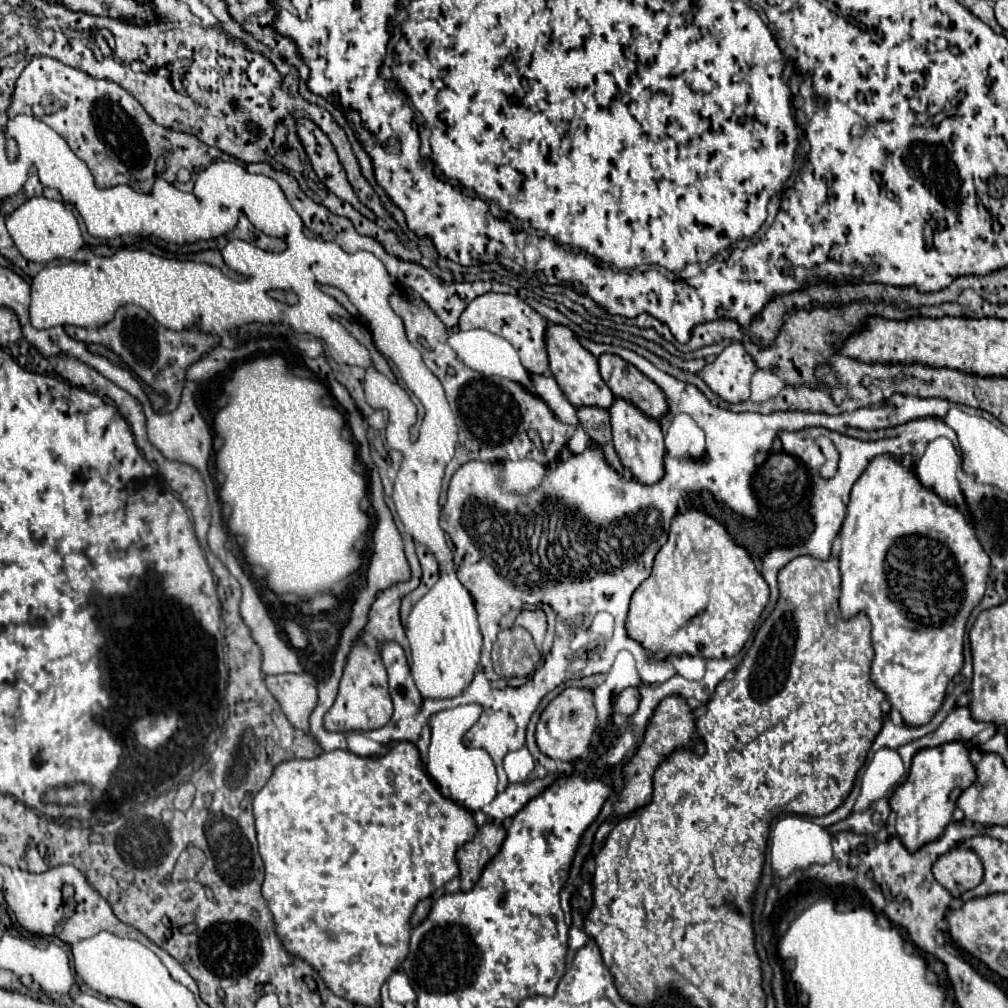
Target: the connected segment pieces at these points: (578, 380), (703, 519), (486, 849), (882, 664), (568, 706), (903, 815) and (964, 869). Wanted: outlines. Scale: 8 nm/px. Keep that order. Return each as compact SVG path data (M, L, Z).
M549 326L549 366L551 366L551 374L555 376L559 388L563 390L563 394L567 396L567 400L575 406L575 408L583 408L583 406L597 406L597 408L605 408L609 410L615 396L609 390L609 386L603 382L601 374L599 374L599 362L591 352L585 352L585 348L581 348L579 340L575 338L575 334L567 328L567 326Z
M695 508L685 514L677 514L667 544L661 546L655 556L651 576L633 592L631 608L627 616L627 634L639 642L651 654L665 656L701 656L701 658L731 658L741 652L745 642L751 638L753 626L769 602L769 586L763 576L755 570L749 554L737 546L727 530Z
M487 822L483 828L479 828L475 838L457 852L457 862L461 870L459 878L461 878L463 892L469 892L475 886L483 868L501 850L503 840L505 840L505 830L501 826Z
M877 456L867 466L867 470L861 474L861 478L855 482L855 486L851 490L851 502L847 506L847 516L845 516L843 526L839 530L839 538L841 538L841 554L839 554L839 572L841 572L839 608L841 608L841 614L843 614L845 620L857 616L859 612L867 614L867 618L871 622L871 640L873 640L873 648L875 648L871 680L887 696L887 700L891 702L891 708L901 714L905 724L909 724L909 726L923 726L941 708L943 698L945 698L945 690L947 690L951 678L963 668L965 624L967 624L967 618L969 618L971 610L981 602L981 598L985 594L985 584L987 584L987 576L989 576L989 570L991 570L991 560L989 560L989 556L985 554L985 550L981 548L981 544L977 540L977 530L973 528L973 524L969 524L963 518L961 510L941 502L941 498L935 492L923 488L919 484L919 480L915 478L913 470L907 470L893 456Z
M567 688L555 700L551 700L549 706L543 710L543 714L537 722L535 740L537 740L541 754L545 754L553 760L563 760L563 762L573 764L587 756L593 732L595 732L593 694L583 688Z
M949 742L937 748L925 748L915 754L909 778L901 784L889 798L889 808L895 812L895 830L901 844L915 852L921 846L941 838L943 830L951 822L955 802L965 788L975 780L975 768L969 760L969 750L965 742Z
M953 848L933 864L935 880L949 892L967 892L981 884L983 866L973 850Z

